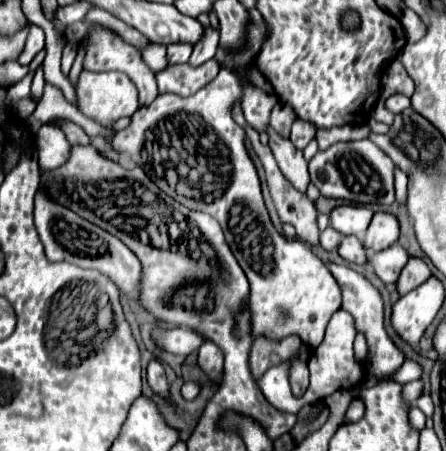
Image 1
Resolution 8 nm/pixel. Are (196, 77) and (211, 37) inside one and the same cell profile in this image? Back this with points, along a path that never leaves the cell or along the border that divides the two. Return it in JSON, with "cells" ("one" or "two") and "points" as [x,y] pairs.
{"cells":"two","points":[[187,64],[193,67],[198,67],[204,64],[205,62],[214,60]]}

